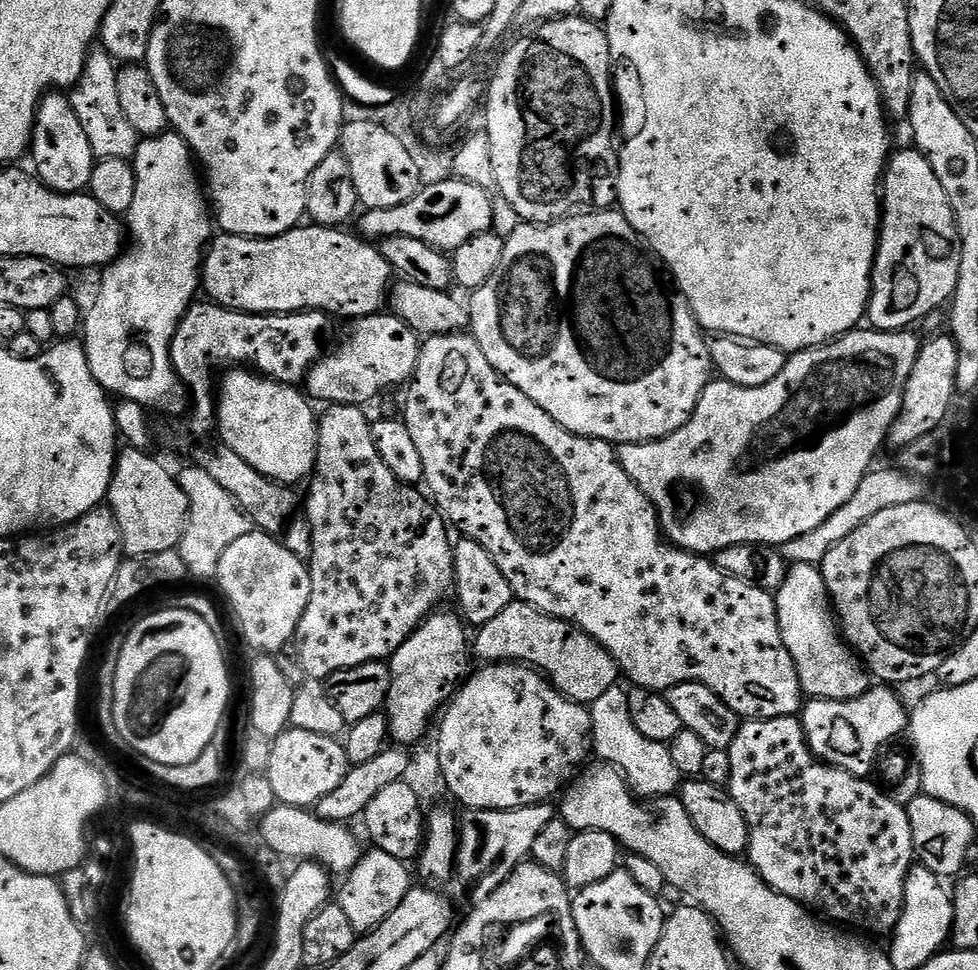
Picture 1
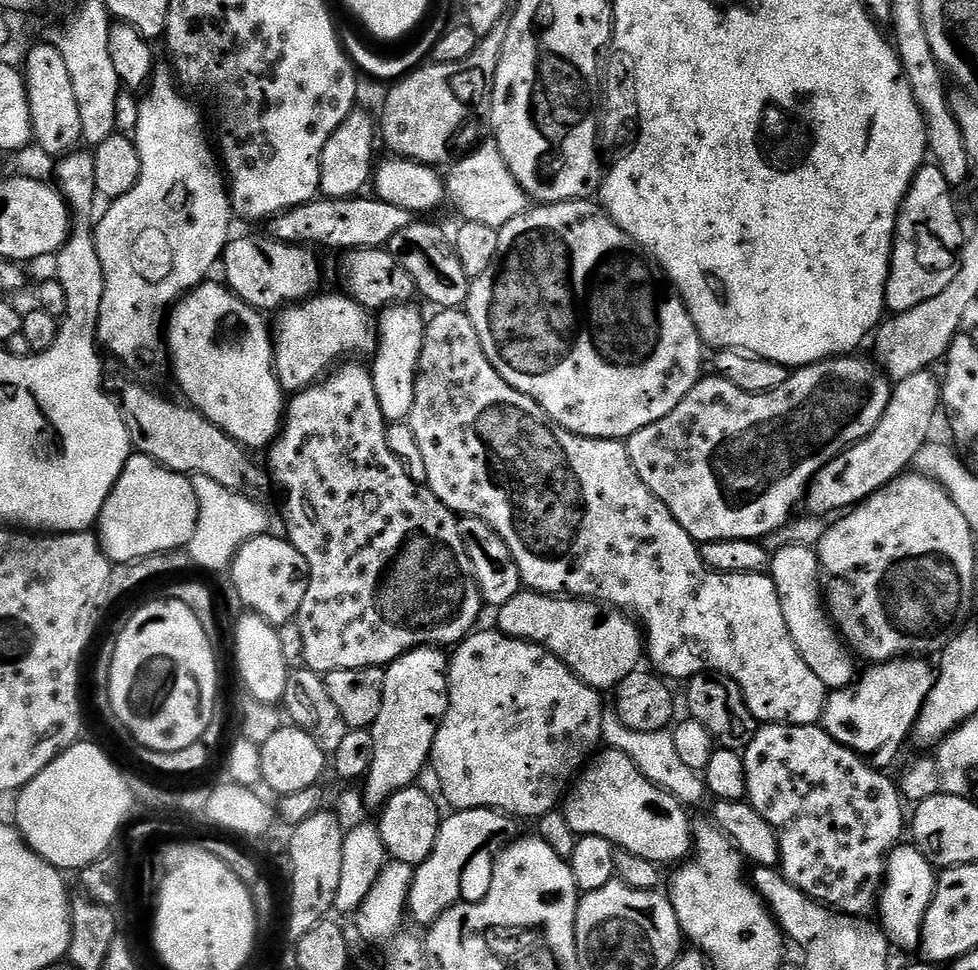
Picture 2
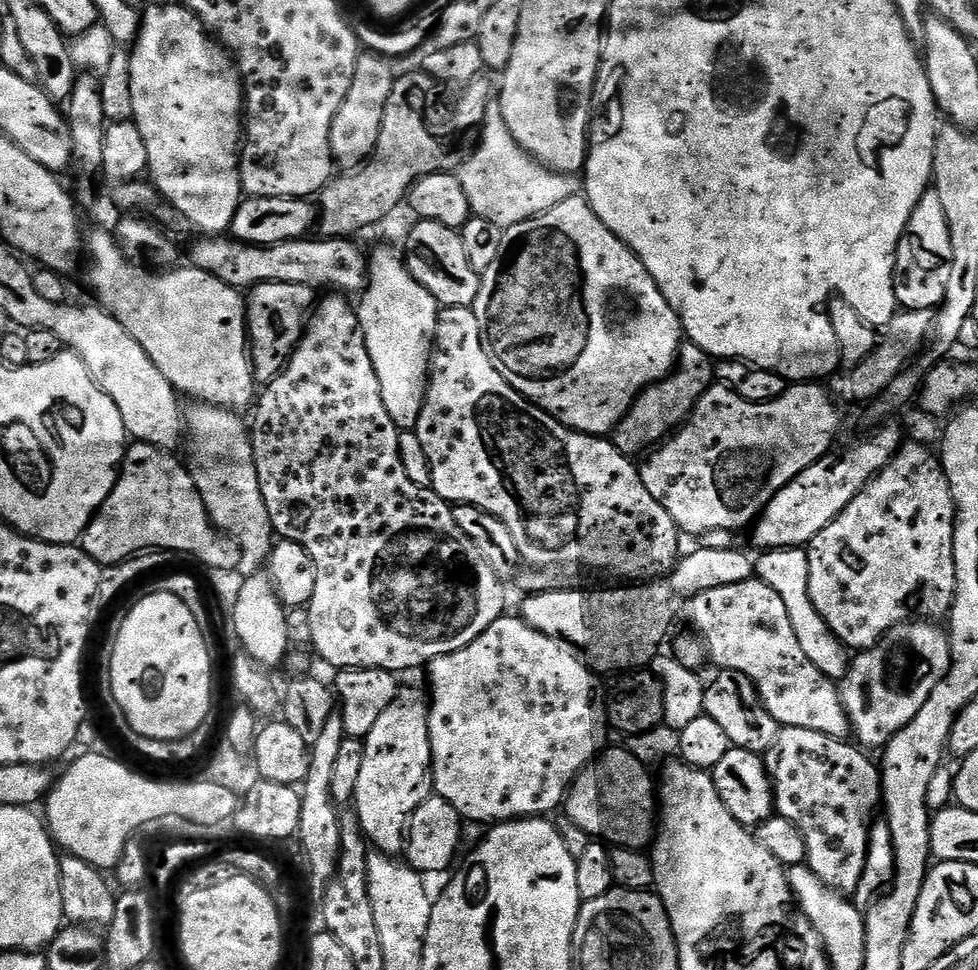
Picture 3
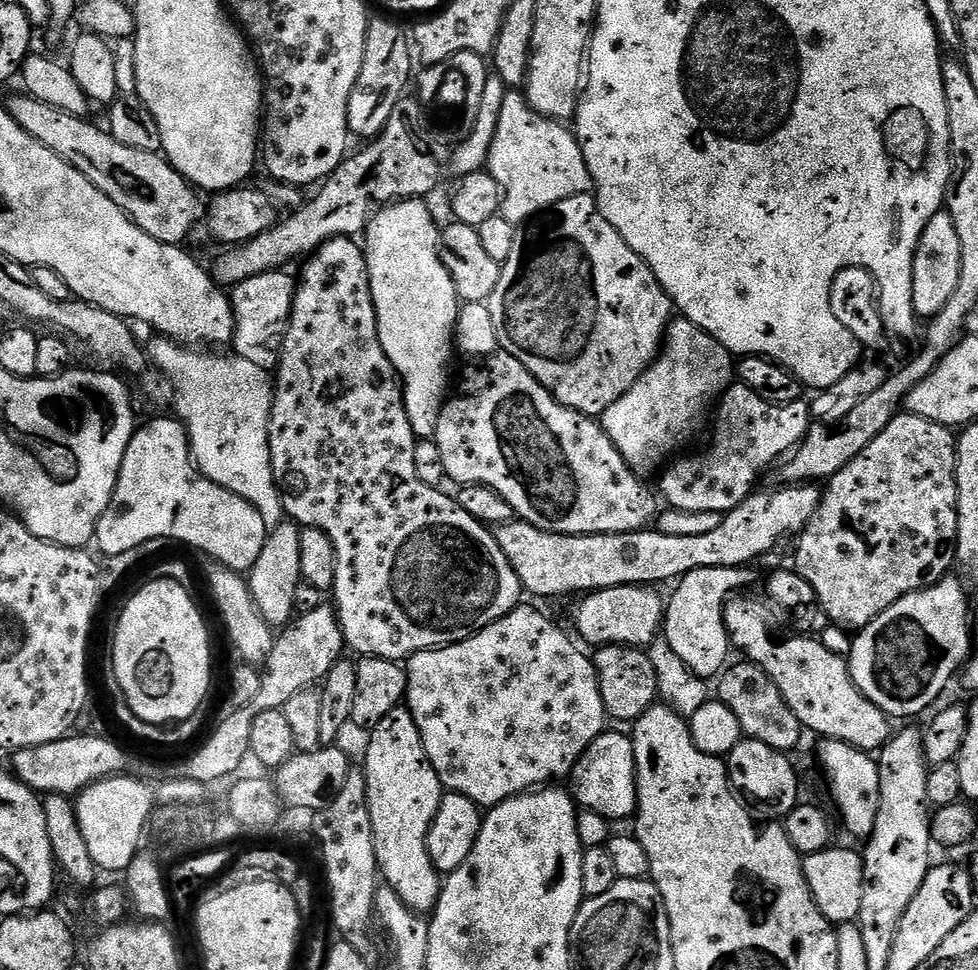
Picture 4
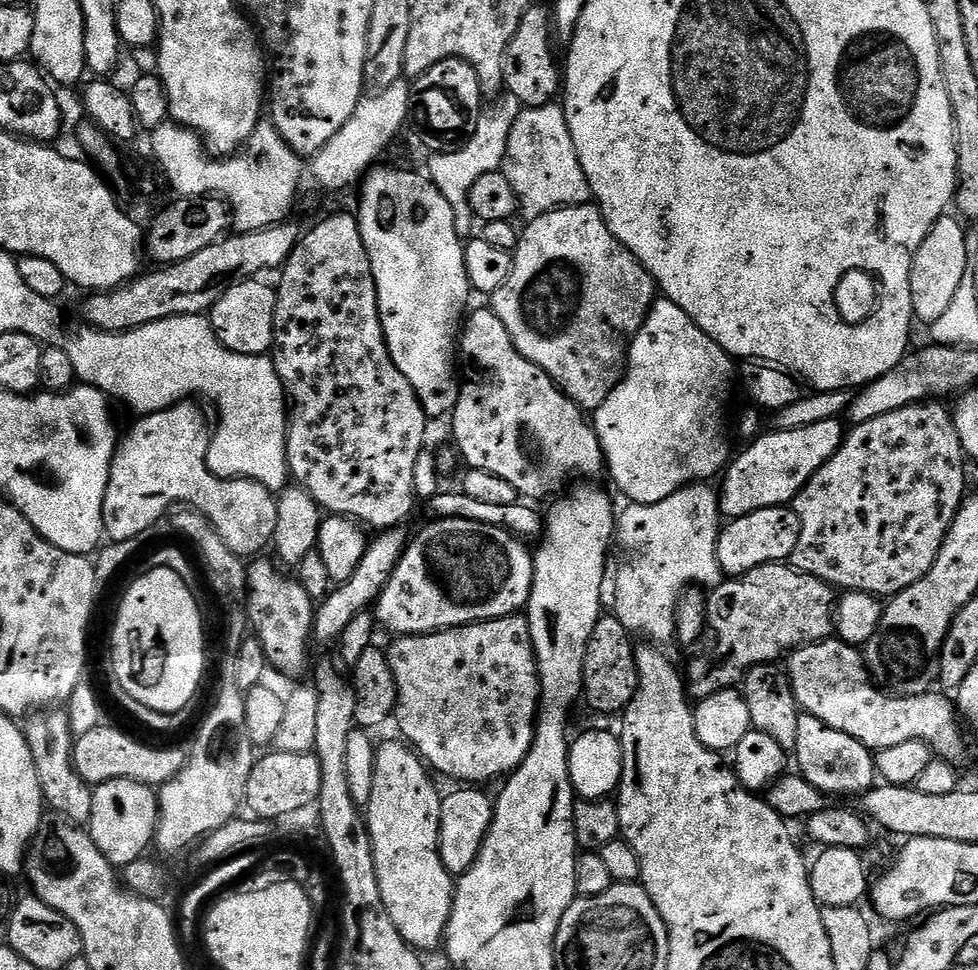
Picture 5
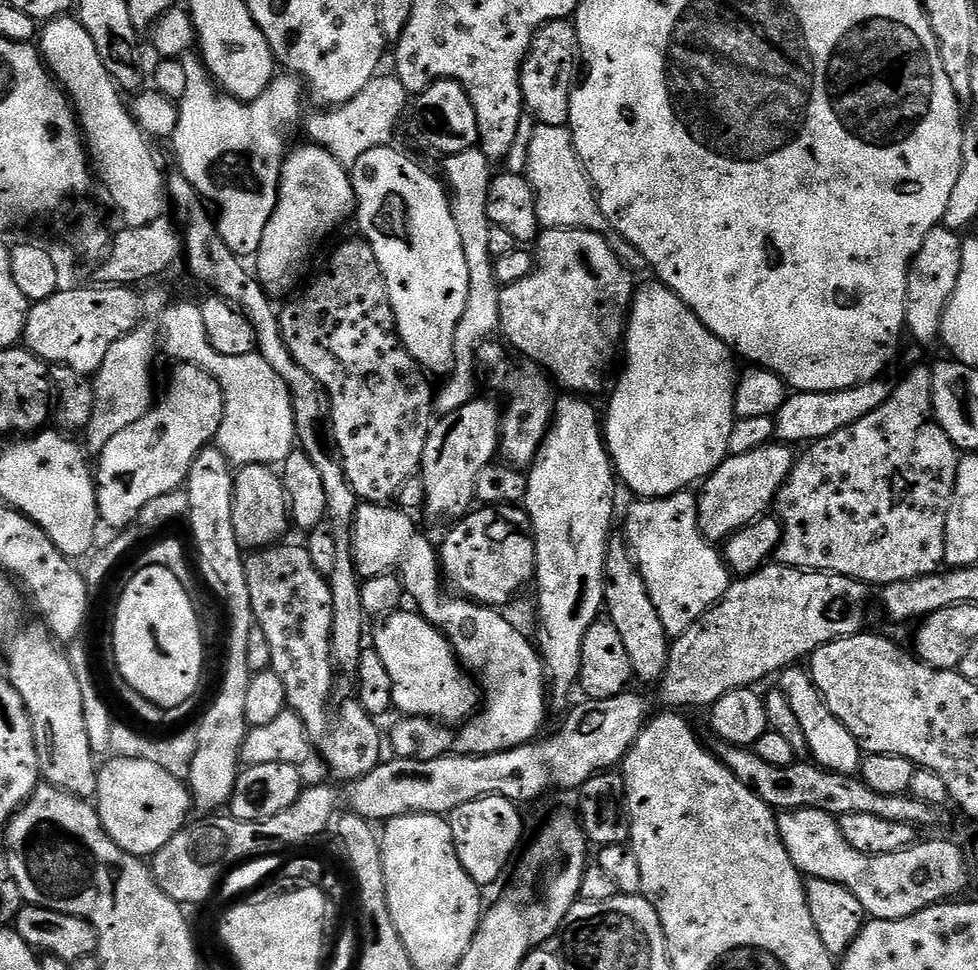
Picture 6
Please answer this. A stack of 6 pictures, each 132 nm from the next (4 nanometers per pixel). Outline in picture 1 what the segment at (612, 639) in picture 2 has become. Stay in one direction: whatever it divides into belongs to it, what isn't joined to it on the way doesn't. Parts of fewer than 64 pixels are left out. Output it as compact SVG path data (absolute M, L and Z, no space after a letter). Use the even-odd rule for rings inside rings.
M512 599L510 606L506 606L506 610L500 611L494 618L490 618L490 622L479 625L475 632L476 641L473 642L472 648L476 651L476 656L480 659L480 662L526 664L528 667L536 669L566 699L572 700L576 704L591 706L600 695L606 694L606 690L617 687L622 676L620 668L614 662L612 655L597 640L590 638L590 634L586 634L571 620L563 620L557 616L546 614L542 610L530 606L525 600Z

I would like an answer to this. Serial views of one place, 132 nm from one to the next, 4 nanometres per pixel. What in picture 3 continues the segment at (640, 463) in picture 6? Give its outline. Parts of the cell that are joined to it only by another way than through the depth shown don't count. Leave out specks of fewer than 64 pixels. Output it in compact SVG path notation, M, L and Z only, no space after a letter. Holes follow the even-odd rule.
M685 343L680 350L678 367L671 376L659 380L637 396L630 411L616 426L614 443L625 456L635 457L635 452L643 453L659 445L669 434L676 431L692 413L692 407L702 398L706 389L714 383L714 360L706 350L697 344Z

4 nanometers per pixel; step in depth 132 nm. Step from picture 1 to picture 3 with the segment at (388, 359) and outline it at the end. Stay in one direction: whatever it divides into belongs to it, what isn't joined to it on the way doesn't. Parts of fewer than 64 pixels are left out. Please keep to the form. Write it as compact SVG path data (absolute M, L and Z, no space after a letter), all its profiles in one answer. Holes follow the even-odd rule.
M294 282L257 284L246 296L248 342L257 381L266 385L288 364L292 352L300 344L308 321L318 303L317 289Z

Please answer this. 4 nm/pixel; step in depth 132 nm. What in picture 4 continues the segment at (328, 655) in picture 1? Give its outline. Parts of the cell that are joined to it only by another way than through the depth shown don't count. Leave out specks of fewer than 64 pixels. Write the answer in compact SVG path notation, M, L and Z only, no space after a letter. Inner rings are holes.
M339 236L327 240L321 248L303 261L304 273L298 276L296 297L292 303L292 313L288 319L288 329L284 335L284 345L280 347L280 363L274 372L274 395L272 397L272 417L268 427L270 442L270 462L274 482L280 491L280 501L284 507L284 515L289 521L306 528L317 528L330 538L336 555L336 573L334 586L330 593L334 601L337 621L340 624L344 643L353 648L357 657L377 656L397 662L407 661L415 652L425 652L431 648L444 648L448 644L457 644L464 640L475 629L485 628L515 610L521 603L522 589L518 574L510 566L506 554L502 554L502 546L492 537L492 528L475 520L451 495L447 496L440 488L426 486L418 478L418 470L414 470L414 450L418 437L410 426L410 418L406 418L404 393L402 385L392 368L390 358L386 358L386 350L382 350L382 342L378 338L376 311L370 290L368 277L368 257L365 249L356 245L351 236Z

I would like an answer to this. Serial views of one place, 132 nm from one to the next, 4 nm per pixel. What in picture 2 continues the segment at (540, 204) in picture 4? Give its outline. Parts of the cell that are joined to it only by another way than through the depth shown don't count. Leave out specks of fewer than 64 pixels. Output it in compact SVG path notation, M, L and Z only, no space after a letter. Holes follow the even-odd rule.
M495 142L481 143L463 160L455 161L447 169L446 196L449 201L456 203L464 220L482 222L497 230L505 228L511 220L518 218L518 214L527 212L530 207L528 195L522 190L522 186L518 186Z

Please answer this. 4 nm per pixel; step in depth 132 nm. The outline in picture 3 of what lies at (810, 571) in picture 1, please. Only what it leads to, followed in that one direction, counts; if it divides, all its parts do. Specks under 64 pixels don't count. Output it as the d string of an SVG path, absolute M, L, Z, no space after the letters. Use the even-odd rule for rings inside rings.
M773 548L761 551L759 555L756 560L756 576L774 590L778 590L782 602L786 602L790 626L794 626L794 634L798 634L798 644L802 646L806 658L810 658L810 662L814 662L814 666L818 666L818 670L822 670L822 674L826 674L830 679L837 682L843 680L848 672L850 652L832 633L830 626L826 626L814 602L810 602L810 566L807 551L804 548Z

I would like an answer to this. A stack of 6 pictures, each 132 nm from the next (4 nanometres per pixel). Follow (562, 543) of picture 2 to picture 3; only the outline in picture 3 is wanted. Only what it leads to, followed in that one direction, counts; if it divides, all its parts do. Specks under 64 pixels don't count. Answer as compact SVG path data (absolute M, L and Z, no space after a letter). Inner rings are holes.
M471 307L444 308L440 325L436 327L434 337L434 351L428 377L428 390L424 393L424 405L422 414L415 426L415 434L418 442L422 442L422 448L426 450L426 456L430 462L432 491L436 492L449 504L474 504L479 508L494 514L510 530L514 538L514 546L520 551L520 559L527 565L535 566L540 570L557 570L556 568L597 568L604 572L609 568L616 576L625 576L625 581L640 582L645 578L664 578L676 566L681 555L680 539L682 533L677 528L674 518L646 490L646 486L640 477L640 469L629 457L625 456L611 439L591 436L586 432L576 432L566 427L557 416L551 416L544 408L540 408L533 400L527 400L517 390L511 379L498 367L491 351L486 347L486 341L482 335L482 329L475 311ZM759 578L698 592L687 601L688 616L708 649L717 669L733 668L750 678L760 700L777 722L786 728L802 726L835 740L848 740L852 723L844 709L837 681L822 674L798 644L790 626L786 602Z

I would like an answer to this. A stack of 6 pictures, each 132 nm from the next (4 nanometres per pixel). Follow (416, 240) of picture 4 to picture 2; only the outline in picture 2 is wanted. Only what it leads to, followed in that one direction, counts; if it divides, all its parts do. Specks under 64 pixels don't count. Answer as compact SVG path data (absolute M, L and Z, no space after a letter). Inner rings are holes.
M412 302L393 304L379 313L380 320L378 316L378 343L370 360L370 371L374 390L378 394L378 406L382 406L382 414L389 422L407 421L410 406L414 406L416 371L424 345L426 323L426 316L423 316L416 306Z

